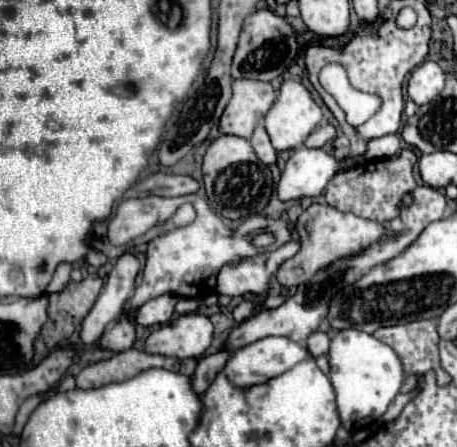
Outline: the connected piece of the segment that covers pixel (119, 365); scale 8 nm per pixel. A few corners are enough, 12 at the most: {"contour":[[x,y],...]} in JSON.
{"contour":[[130,348],[86,366],[78,388],[122,382],[148,368],[178,372],[180,362]]}

